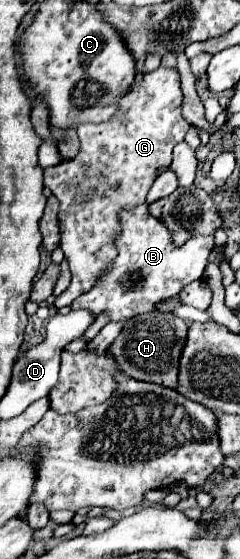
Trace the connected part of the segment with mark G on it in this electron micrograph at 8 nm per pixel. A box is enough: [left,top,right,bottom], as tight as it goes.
[45,68,189,308]

